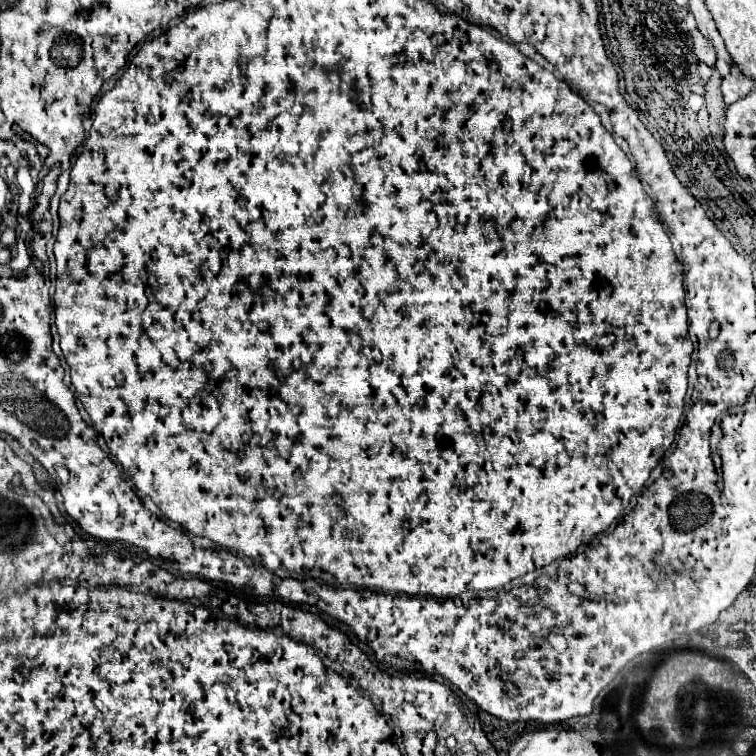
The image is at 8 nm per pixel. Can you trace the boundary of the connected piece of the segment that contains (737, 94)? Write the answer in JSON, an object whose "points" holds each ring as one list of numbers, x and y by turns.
{"points":[[732,66,730,74,722,78,722,94,724,94,726,104,732,104,732,102,744,98,752,88,754,88,754,80,746,78,738,70,738,66]]}

